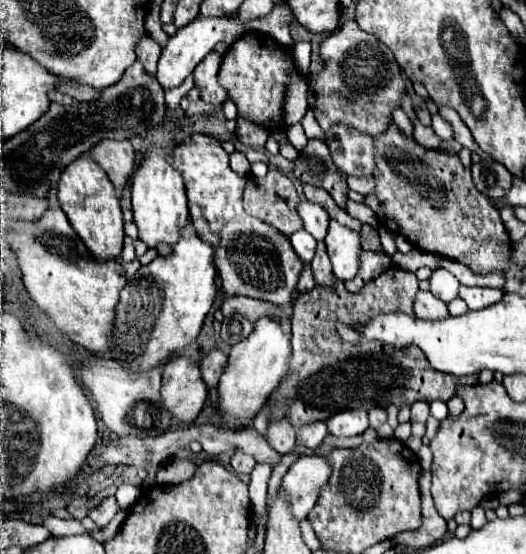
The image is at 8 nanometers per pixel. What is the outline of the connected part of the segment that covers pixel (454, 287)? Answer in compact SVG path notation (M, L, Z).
M437 269L431 275L431 293L445 303L459 297L459 285L459 279L455 279L455 275L451 275L447 269Z

